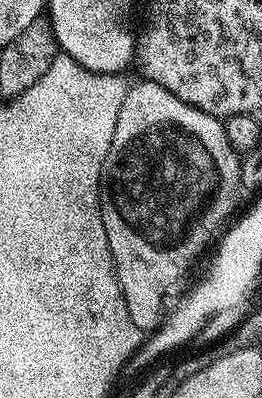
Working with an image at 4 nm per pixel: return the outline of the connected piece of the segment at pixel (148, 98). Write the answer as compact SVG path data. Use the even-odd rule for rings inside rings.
M132 83L128 87L125 98L121 102L121 110L117 114L113 142L109 146L109 154L103 163L103 177L99 180L99 209L101 210L101 222L105 226L105 238L109 238L109 250L115 263L115 273L123 291L125 306L129 310L129 318L133 318L133 326L137 326L145 334L151 334L164 321L163 299L167 296L167 284L169 286L174 283L174 280L181 274L183 263L194 252L205 252L205 250L210 249L212 247L211 232L217 231L216 233L218 233L236 215L235 203L238 202L239 196L241 197L239 186L241 156L240 153L233 150L233 146L229 146L229 138L225 138L223 120L220 117L210 116L185 102L181 102L181 98L169 94L169 90L165 90L160 84L138 83L135 85Z

